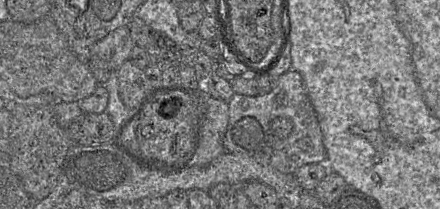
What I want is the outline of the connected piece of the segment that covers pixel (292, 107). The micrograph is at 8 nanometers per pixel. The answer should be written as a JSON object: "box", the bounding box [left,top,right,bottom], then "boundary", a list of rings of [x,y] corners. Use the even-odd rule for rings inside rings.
{"box":[224,70,327,174],"boundary":[[[289,70],[280,75],[277,86],[269,93],[256,96],[234,94],[228,104],[229,119],[224,136],[224,152],[249,155],[256,161],[266,161],[285,174],[294,174],[306,164],[327,165],[327,150],[320,124],[304,80],[297,71]],[[276,118],[291,121],[292,131],[287,138],[273,135],[272,122]]]}

